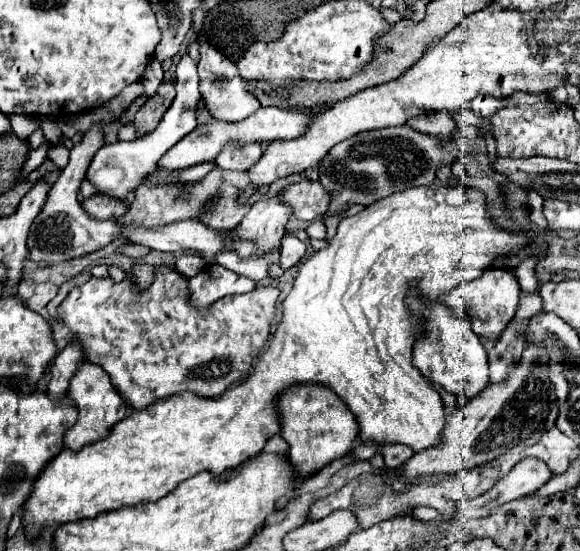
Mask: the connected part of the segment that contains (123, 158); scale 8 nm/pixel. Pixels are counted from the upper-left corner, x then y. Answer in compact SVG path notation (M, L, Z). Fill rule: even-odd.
M183 56L175 68L175 100L173 100L171 108L165 112L159 126L143 138L137 138L133 142L115 142L115 144L103 146L95 154L95 158L87 170L87 180L99 188L99 194L125 198L129 192L133 192L139 184L145 182L145 178L151 170L157 168L157 160L167 152L167 148L175 146L183 136L187 136L191 130L195 130L197 110L201 104L197 86L199 86L197 64L189 56Z

